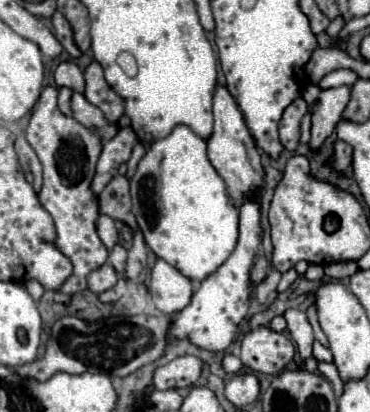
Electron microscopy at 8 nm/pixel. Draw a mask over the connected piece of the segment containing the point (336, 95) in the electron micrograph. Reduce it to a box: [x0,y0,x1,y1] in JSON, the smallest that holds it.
[303,85,351,149]

